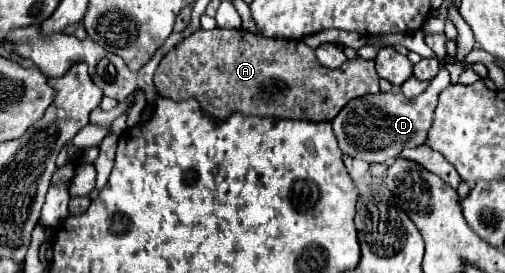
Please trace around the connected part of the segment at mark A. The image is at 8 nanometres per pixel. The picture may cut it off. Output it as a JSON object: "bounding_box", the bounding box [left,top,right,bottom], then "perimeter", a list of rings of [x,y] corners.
{"bounding_box":[154,28,380,122],"perimeter":[[[214,28],[214,30],[196,30],[192,36],[188,36],[182,44],[178,44],[176,48],[172,48],[166,58],[162,58],[162,62],[158,64],[158,70],[154,74],[154,86],[158,90],[160,96],[166,96],[166,98],[172,98],[172,100],[188,100],[188,98],[196,98],[202,106],[204,112],[212,114],[214,118],[222,120],[226,116],[230,116],[232,112],[242,112],[242,114],[252,114],[252,116],[272,116],[272,118],[306,118],[306,120],[312,120],[312,122],[330,122],[350,100],[354,98],[360,98],[360,96],[366,96],[366,94],[374,94],[374,92],[380,92],[378,90],[378,74],[374,70],[374,60],[364,60],[364,58],[354,58],[354,60],[348,60],[344,66],[336,68],[336,70],[330,70],[330,68],[324,68],[316,56],[314,56],[314,50],[308,48],[306,44],[302,42],[282,42],[282,38],[262,38],[262,36],[256,36],[248,30],[224,30],[224,28]]]}

